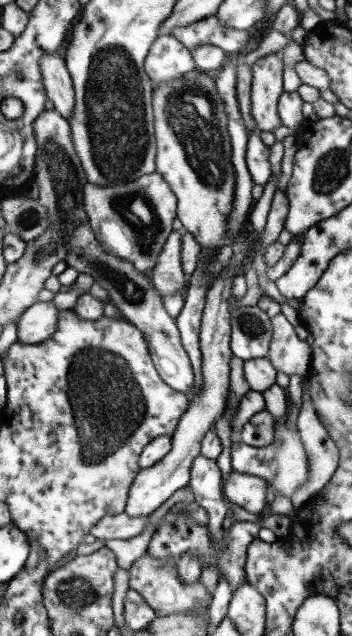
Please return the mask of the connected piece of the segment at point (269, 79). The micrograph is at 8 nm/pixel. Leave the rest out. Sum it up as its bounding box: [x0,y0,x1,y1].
[250,53,283,132]

